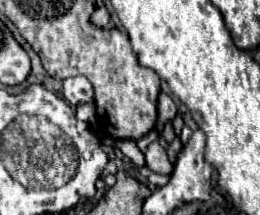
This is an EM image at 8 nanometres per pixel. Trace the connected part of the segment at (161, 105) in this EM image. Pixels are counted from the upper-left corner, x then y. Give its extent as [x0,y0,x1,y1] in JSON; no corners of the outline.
[156,92,178,127]

